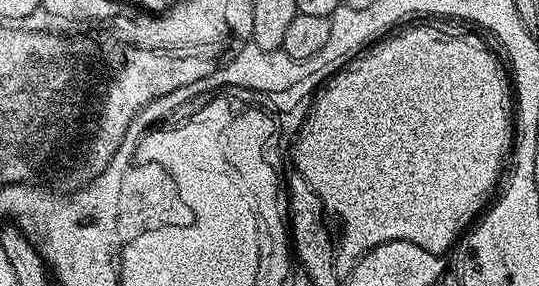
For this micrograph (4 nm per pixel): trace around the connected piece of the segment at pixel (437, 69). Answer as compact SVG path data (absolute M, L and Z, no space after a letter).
M412 25L401 33L395 33L385 36L351 58L343 68L334 72L316 89L308 107L308 114L298 125L300 134L297 135L296 146L292 149L295 172L307 183L309 189L316 192L323 212L328 215L333 213L340 224L340 238L335 238L334 241L334 261L337 266L356 265L371 249L387 241L418 243L418 247L424 247L431 253L447 254L447 249L451 245L453 248L465 230L485 212L493 196L492 188L500 177L500 164L506 161L506 154L510 149L510 81L501 58L496 58L484 46L483 39L467 37L464 33L447 33L446 30L435 29L432 25Z

